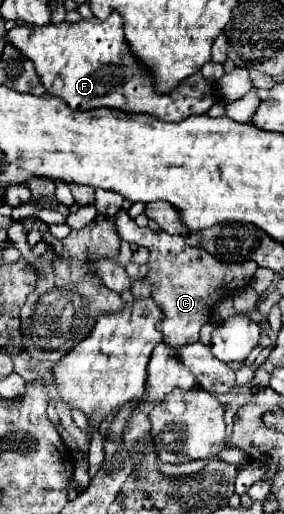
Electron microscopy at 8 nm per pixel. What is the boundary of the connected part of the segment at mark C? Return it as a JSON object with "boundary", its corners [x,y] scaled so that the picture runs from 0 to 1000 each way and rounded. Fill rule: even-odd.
{"boundary":[[[437,407],[415,411],[408,418],[408,453],[423,457],[430,469],[479,473],[486,481],[514,481],[528,488],[521,504],[528,527],[514,543],[535,558],[535,578],[549,582],[577,613],[570,625],[556,628],[556,640],[577,648],[577,667],[592,667],[599,675],[690,667],[704,636],[739,625],[746,597],[775,582],[824,578],[859,558],[873,558],[908,519],[887,508],[852,516],[796,516],[782,508],[761,508],[718,484],[655,477],[634,457],[592,457],[585,449],[542,453],[528,442],[493,446]]]}

